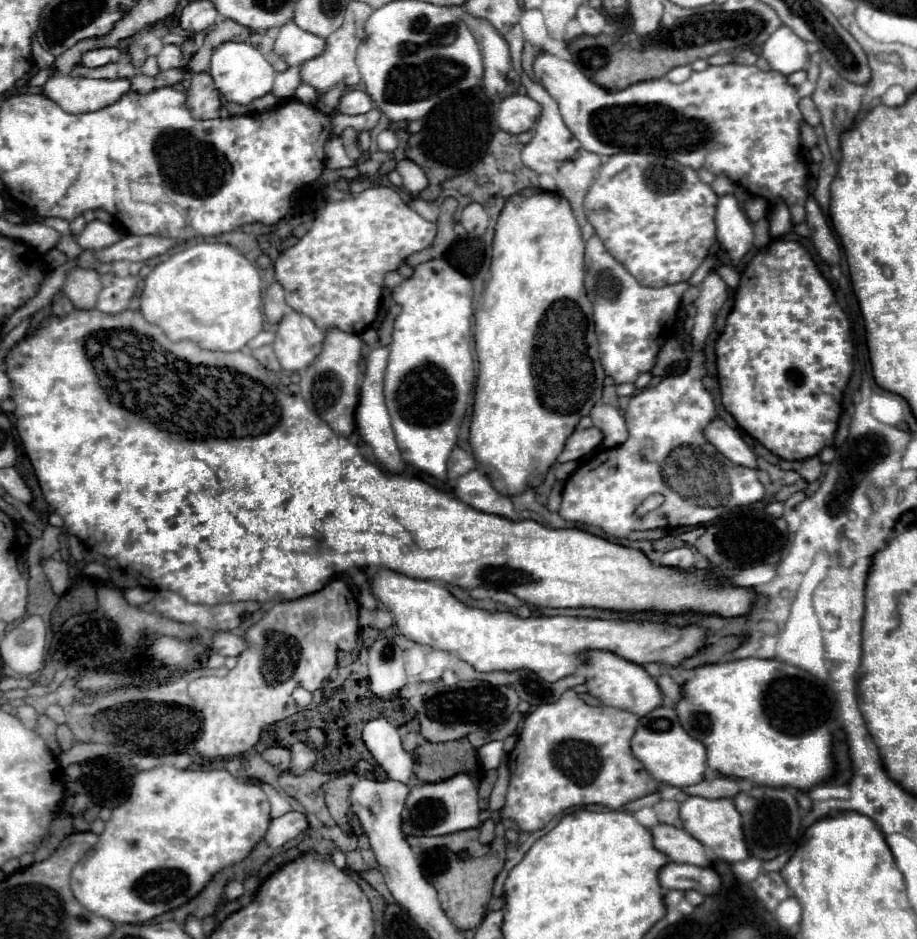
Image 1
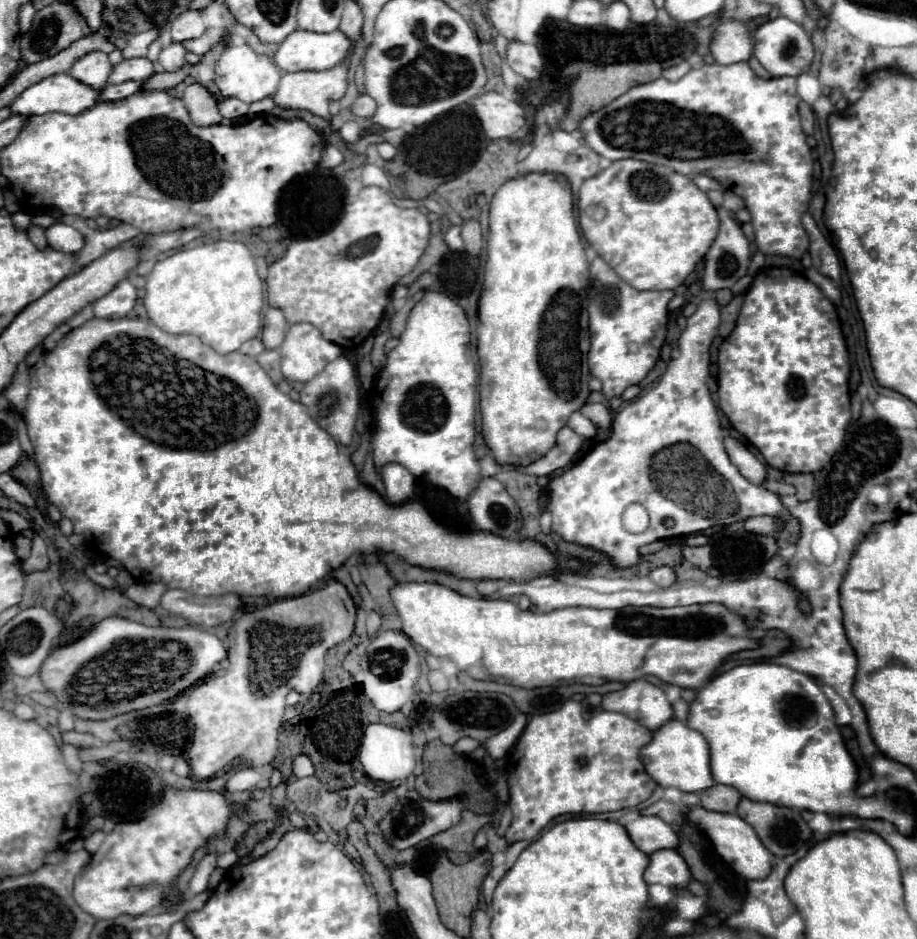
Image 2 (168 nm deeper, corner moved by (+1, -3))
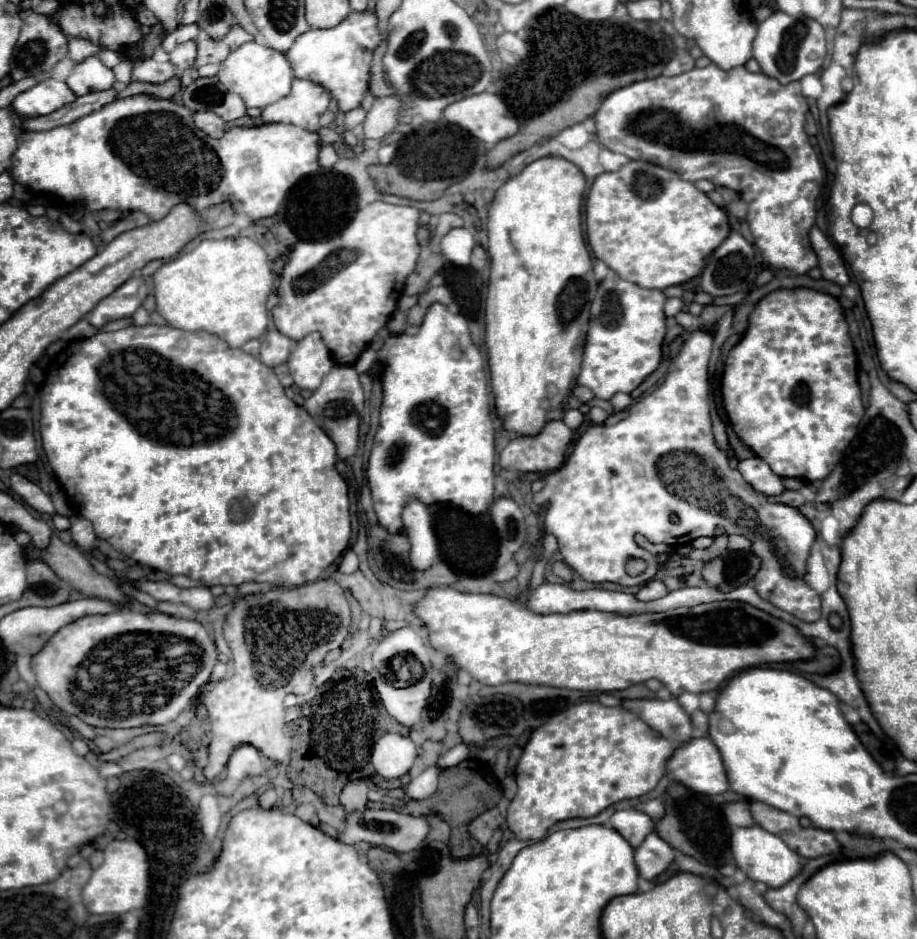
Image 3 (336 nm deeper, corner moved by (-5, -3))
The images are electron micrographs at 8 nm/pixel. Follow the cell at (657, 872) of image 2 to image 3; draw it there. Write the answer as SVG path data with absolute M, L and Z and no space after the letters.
M651 832L641 842L641 846L635 848L635 866L639 876L645 880L657 878L671 862L673 862L673 850L655 832Z

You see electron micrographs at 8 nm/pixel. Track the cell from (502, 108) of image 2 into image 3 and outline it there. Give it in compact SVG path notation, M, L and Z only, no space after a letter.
M487 92L449 104L441 120L465 128L485 144L497 144L517 132L517 120L507 104L499 96Z

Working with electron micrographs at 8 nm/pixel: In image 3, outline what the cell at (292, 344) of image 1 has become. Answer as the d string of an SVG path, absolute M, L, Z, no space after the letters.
M317 332L299 340L289 356L289 372L301 390L315 390L323 376L333 368L333 358Z

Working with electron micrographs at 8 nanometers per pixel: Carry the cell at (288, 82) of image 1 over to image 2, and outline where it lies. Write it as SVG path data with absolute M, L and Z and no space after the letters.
M273 96L271 98L265 98L265 100L259 100L259 102L253 102L249 106L249 116L255 116L255 114L269 114L271 108L273 108Z

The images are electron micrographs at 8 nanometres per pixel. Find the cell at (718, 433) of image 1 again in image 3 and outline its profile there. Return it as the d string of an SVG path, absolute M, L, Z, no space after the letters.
M757 456L739 462L739 472L745 476L745 480L753 488L757 488L757 492L761 492L765 496L777 496L785 490L781 484L781 478L777 474L773 474L771 468Z

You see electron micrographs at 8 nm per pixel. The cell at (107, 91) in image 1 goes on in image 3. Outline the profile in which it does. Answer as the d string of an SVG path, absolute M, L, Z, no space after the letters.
M45 78L37 82L33 88L21 92L11 102L9 108L25 120L29 116L45 116L49 112L55 112L57 108L73 100L75 100L75 94L69 90L65 82L59 82L55 78Z

